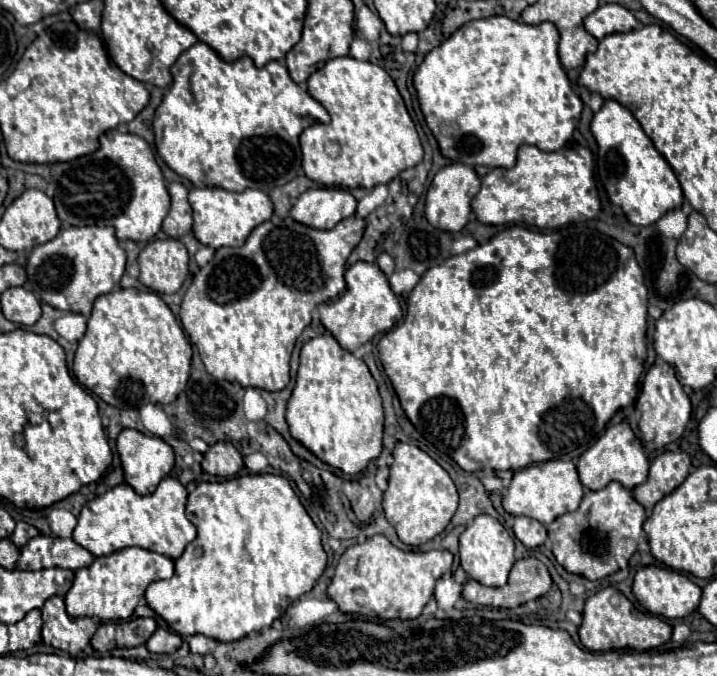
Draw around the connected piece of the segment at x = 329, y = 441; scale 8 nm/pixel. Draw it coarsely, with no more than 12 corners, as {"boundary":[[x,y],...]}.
{"boundary":[[331,333],[303,345],[285,417],[349,475],[383,449],[365,361]]}

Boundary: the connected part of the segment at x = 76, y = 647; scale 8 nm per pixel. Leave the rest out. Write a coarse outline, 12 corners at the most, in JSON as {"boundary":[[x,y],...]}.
{"boundary":[[61,597],[43,605],[43,641],[81,653],[97,625],[71,617]]}

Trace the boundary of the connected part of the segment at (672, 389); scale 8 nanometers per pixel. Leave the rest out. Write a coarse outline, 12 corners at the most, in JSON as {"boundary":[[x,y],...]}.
{"boundary":[[665,361],[647,371],[637,397],[647,449],[677,441],[693,413],[675,369]]}

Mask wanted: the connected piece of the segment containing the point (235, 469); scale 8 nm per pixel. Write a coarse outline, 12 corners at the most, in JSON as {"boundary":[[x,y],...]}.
{"boundary":[[229,441],[203,455],[203,469],[231,477],[243,469],[243,455]]}

